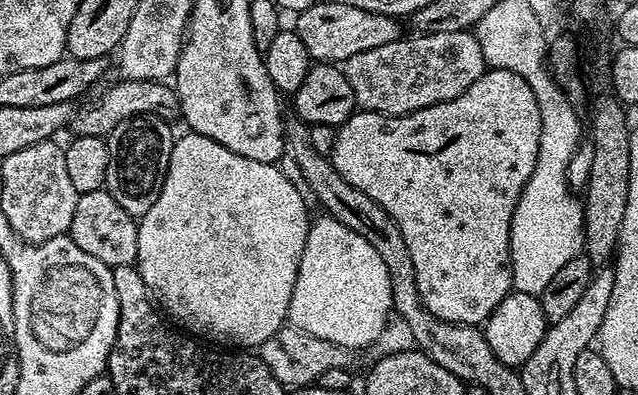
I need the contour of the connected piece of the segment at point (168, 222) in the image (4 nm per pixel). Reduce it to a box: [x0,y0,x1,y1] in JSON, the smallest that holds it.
[135,133,310,349]

